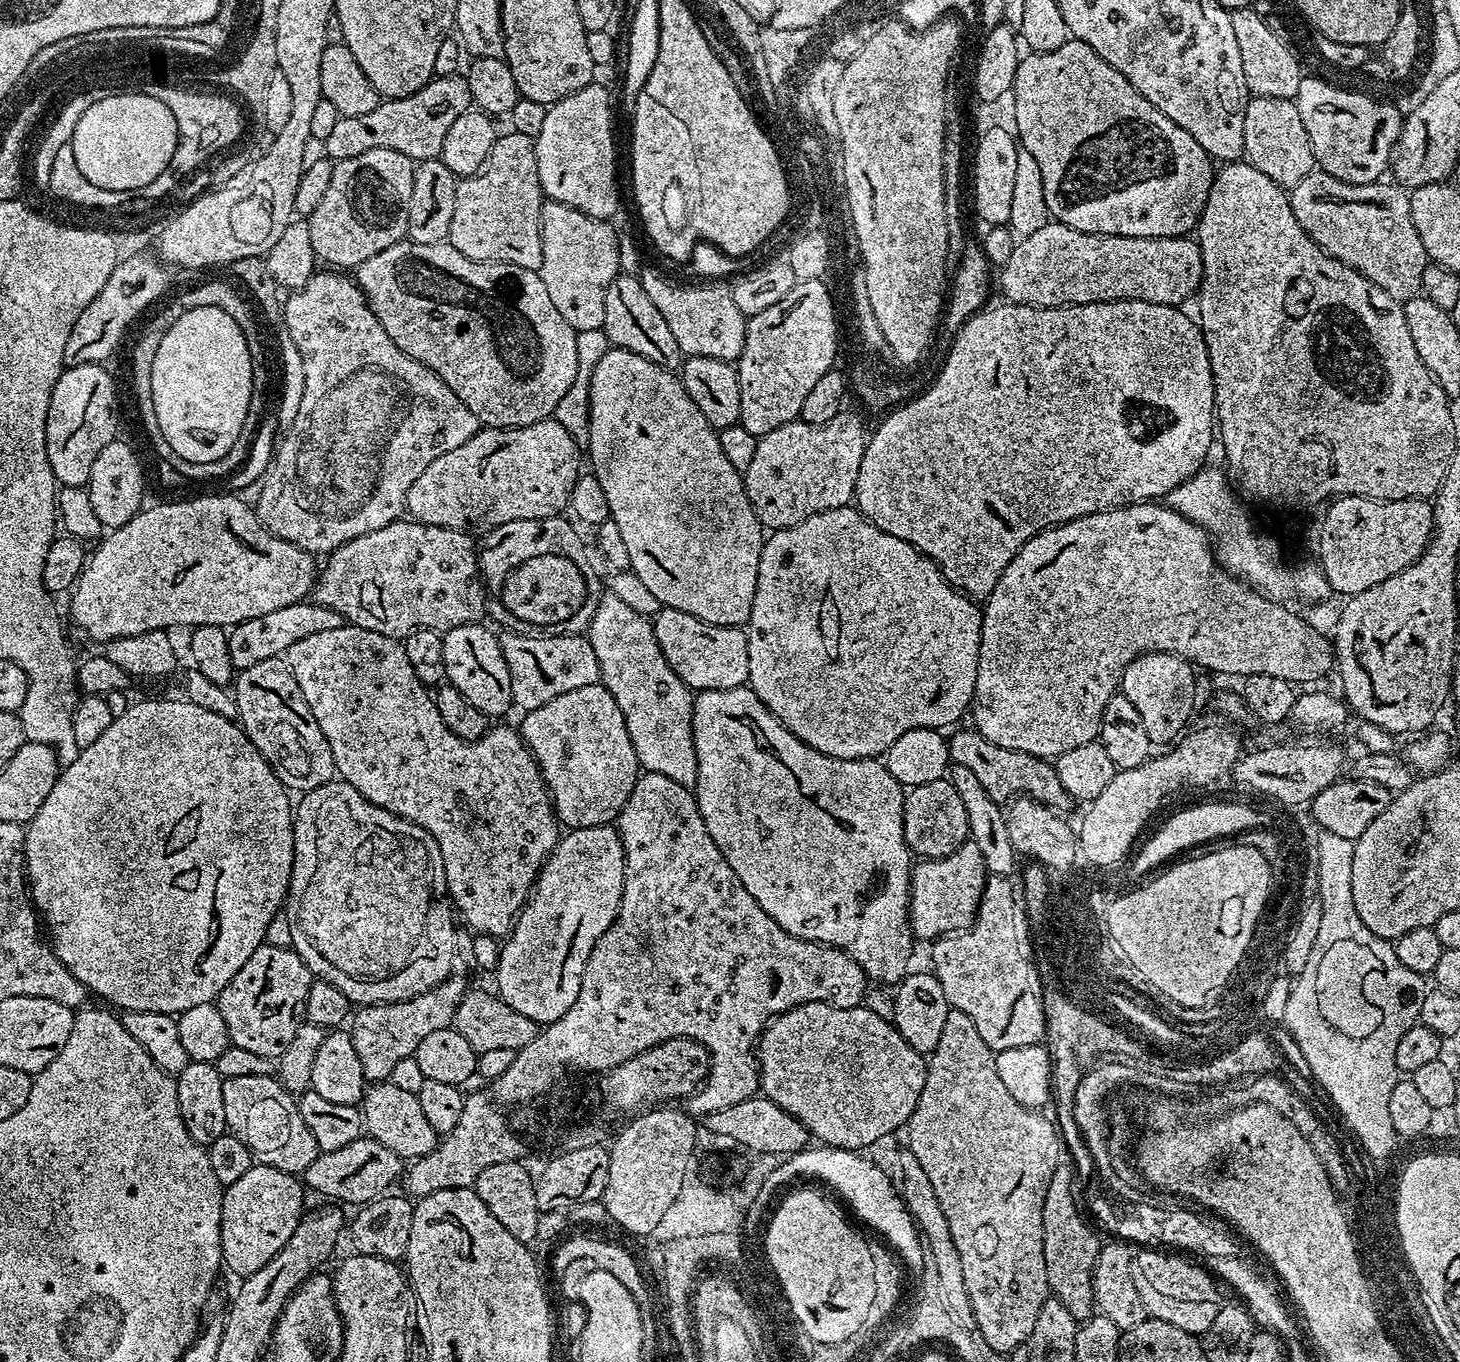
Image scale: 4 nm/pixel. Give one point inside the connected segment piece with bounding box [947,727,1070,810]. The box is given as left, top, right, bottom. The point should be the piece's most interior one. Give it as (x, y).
(1005, 774)

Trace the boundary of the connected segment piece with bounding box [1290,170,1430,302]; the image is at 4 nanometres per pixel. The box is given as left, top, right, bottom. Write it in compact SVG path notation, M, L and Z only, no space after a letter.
M1314 170L1291 188L1292 213L1326 255L1358 270L1390 298L1403 302L1420 292L1422 270L1430 261L1414 230L1409 193L1395 183L1384 183L1351 184Z

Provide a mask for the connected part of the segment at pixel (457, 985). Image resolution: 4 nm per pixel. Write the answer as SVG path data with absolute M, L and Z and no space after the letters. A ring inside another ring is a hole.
M453 974L442 981L437 988L418 994L409 1000L399 1000L393 1004L369 1004L361 1007L360 1012L351 1017L348 1033L358 1060L363 1066L365 1081L381 1083L387 1081L393 1072L395 1063L402 1058L413 1056L418 1043L431 1033L453 1027L458 1010L466 991L464 980L459 974Z

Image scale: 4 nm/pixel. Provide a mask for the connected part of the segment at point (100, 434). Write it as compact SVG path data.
M83 364L82 366L65 368L61 372L58 382L54 386L54 390L50 394L50 410L46 414L46 458L50 458L50 470L54 474L57 485L85 487L90 478L90 470L94 470L94 458L98 458L98 454L102 454L102 450L106 450L106 446L110 441L117 439L118 432L116 432L116 427L120 424L120 400L116 397L116 384L112 381L112 376L106 369L107 367L104 364Z

